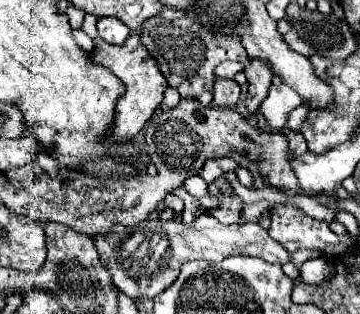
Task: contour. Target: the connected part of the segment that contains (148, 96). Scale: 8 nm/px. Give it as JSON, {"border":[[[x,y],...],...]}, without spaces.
{"border":[[[133,31],[127,41],[123,45],[107,45],[105,41],[99,41],[95,45],[95,51],[91,53],[91,57],[95,61],[99,61],[99,65],[111,69],[125,85],[125,93],[121,95],[121,99],[117,101],[117,113],[115,113],[115,125],[111,129],[111,139],[113,141],[133,141],[135,135],[143,129],[143,125],[147,123],[147,119],[155,113],[155,109],[161,105],[163,101],[163,93],[169,87],[167,79],[161,75],[157,61],[153,61],[153,57],[149,55],[149,51],[145,49],[145,45],[141,43],[141,37],[137,31]]]}

